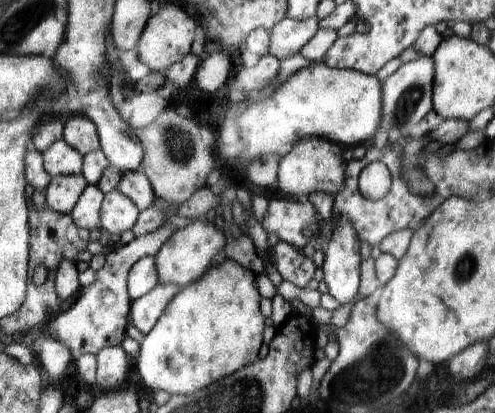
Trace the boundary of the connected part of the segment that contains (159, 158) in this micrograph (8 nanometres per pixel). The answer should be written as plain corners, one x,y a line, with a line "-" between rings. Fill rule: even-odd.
165,110
147,128
133,130
142,141
144,175
150,180
157,198
171,205
180,205
205,186
205,178
216,165
213,156
215,138
207,126
203,136
203,128
191,118
179,116
175,110

